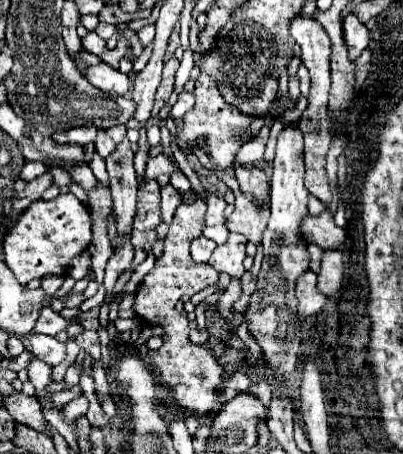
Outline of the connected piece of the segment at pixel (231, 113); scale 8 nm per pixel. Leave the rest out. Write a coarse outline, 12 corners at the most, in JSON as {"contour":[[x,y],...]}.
{"contour":[[200,74],[196,106],[182,118],[182,142],[208,136],[218,170],[228,170],[250,136],[250,116]]}

